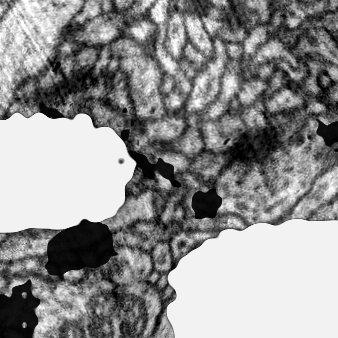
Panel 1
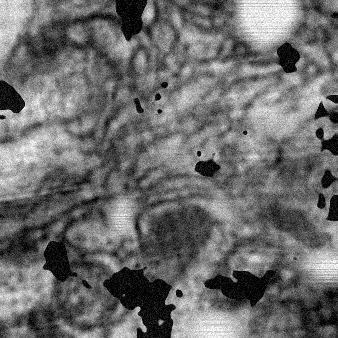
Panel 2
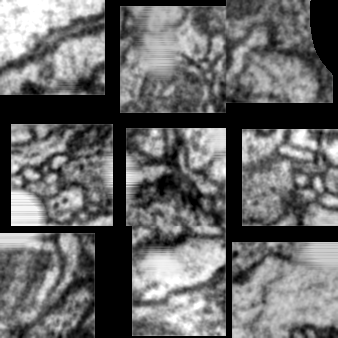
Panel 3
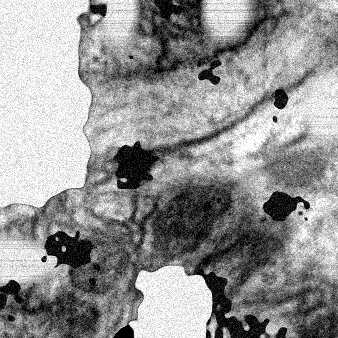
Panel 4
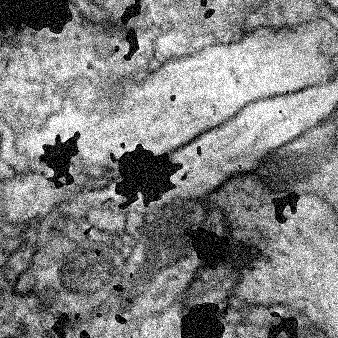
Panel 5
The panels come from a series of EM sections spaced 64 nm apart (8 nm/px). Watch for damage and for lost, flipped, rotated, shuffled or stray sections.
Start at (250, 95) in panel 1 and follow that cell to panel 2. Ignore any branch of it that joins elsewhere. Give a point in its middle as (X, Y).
(188, 69)

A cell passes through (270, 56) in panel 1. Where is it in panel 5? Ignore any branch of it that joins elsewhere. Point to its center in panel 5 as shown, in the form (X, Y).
(174, 44)

